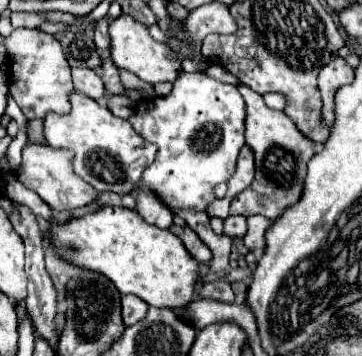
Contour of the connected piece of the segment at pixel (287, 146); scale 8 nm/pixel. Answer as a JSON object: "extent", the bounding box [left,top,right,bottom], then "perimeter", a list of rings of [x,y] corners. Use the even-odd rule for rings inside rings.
{"extent":[230,84,316,220],"perimeter":[[[238,84],[238,92],[246,102],[246,144],[254,150],[256,178],[248,190],[232,200],[230,214],[262,214],[270,220],[276,220],[286,206],[294,204],[300,198],[306,164],[316,150],[314,144],[304,138],[304,134],[300,134],[296,124],[284,112],[268,108],[262,96],[256,94],[250,86]]]}

